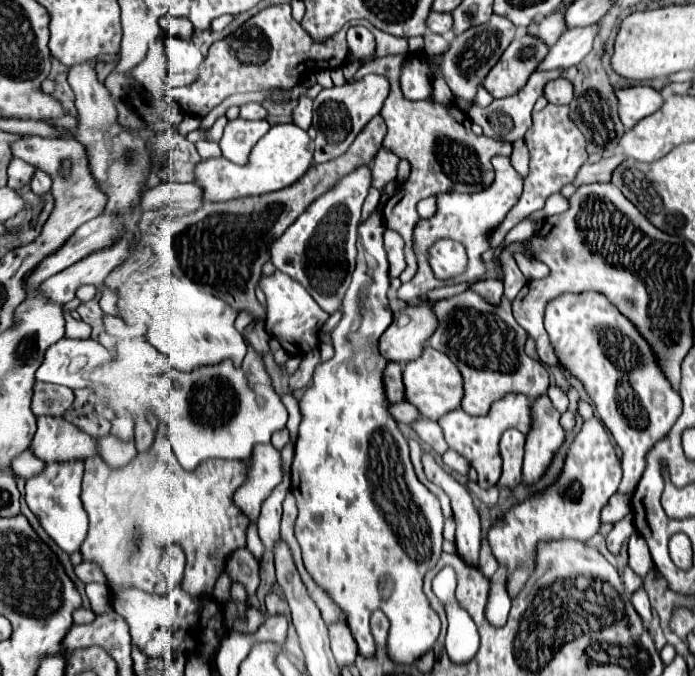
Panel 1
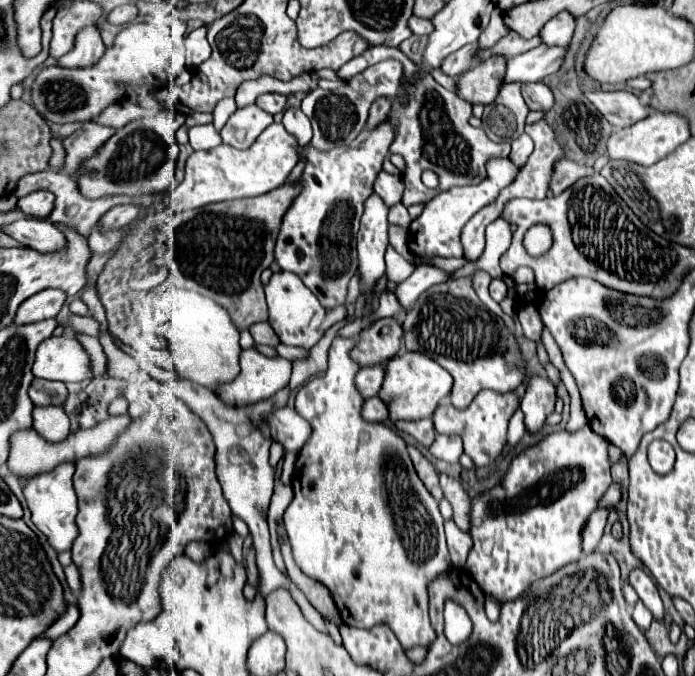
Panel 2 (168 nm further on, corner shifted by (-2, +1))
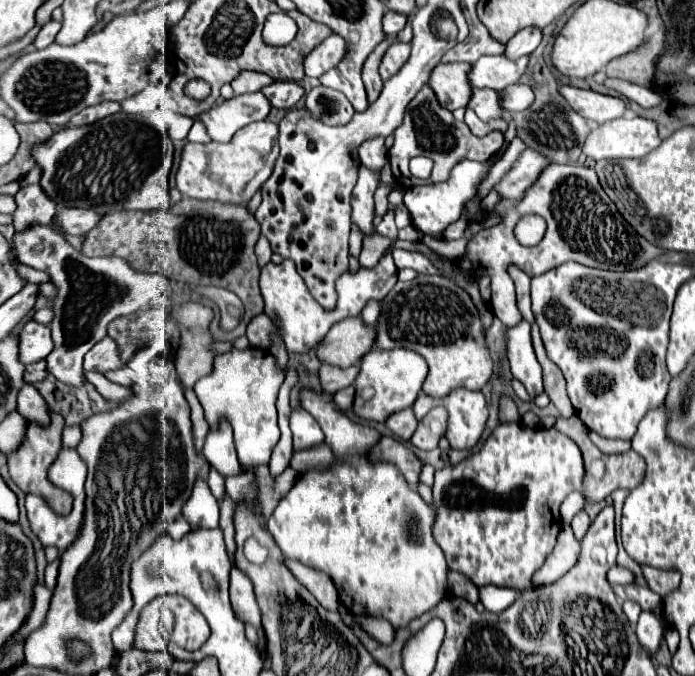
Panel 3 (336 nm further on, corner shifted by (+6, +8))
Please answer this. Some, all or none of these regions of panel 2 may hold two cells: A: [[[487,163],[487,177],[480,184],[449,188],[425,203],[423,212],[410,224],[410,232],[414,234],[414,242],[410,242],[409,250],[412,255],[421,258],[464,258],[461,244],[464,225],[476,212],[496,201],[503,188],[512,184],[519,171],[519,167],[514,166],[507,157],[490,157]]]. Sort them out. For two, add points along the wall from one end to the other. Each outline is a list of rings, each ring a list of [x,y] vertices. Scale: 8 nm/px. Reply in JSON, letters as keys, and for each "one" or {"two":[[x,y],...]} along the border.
{"A":"one"}

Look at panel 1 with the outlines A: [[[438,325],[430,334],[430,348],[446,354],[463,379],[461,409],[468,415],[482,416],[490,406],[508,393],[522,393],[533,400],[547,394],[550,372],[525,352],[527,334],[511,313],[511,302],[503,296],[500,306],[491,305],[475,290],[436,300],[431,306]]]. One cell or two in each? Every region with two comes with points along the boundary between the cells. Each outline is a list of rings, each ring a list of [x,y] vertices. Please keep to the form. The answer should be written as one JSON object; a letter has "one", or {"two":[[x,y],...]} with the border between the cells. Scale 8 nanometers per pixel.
{"A":"one"}

